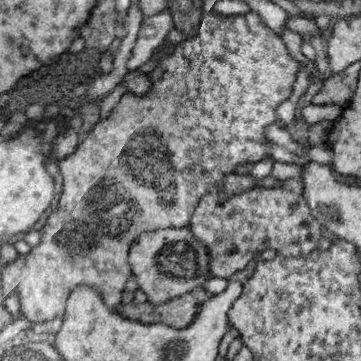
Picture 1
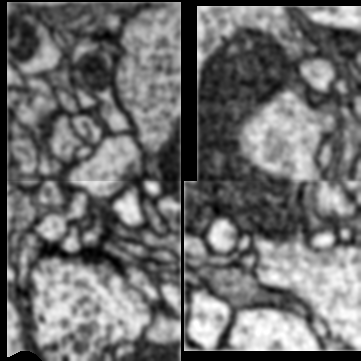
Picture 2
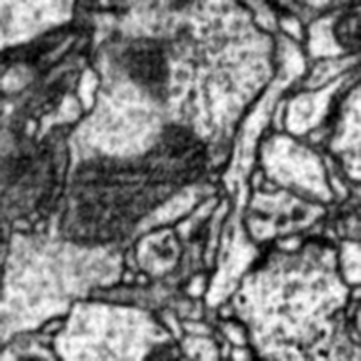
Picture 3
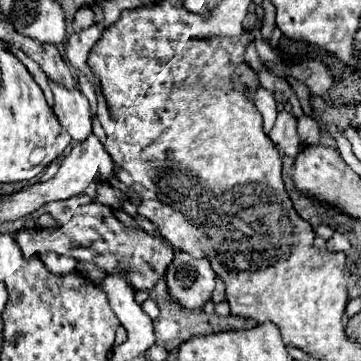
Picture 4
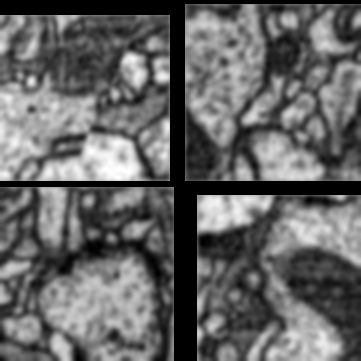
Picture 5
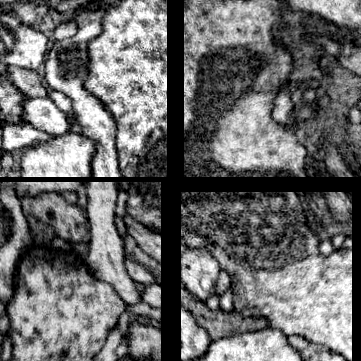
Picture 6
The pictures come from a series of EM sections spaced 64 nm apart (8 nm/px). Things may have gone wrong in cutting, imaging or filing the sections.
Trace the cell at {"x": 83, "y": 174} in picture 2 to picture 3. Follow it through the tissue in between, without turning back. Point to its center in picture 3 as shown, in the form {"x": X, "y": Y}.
{"x": 293, "y": 166}

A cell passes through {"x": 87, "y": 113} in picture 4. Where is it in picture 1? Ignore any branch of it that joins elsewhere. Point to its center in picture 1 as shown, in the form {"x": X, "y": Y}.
{"x": 316, "y": 114}

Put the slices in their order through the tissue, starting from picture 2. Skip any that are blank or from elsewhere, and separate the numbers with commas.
2, 5, 6, 3, 4, 1

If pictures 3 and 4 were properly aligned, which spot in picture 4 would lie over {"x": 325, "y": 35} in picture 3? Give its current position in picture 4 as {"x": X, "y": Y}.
{"x": 49, "y": 17}

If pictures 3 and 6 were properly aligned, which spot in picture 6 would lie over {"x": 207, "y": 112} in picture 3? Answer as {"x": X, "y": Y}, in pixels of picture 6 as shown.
{"x": 146, "y": 122}

